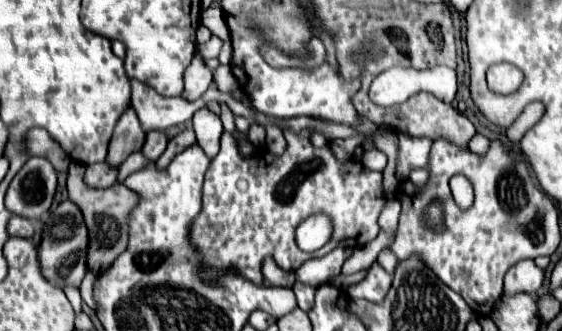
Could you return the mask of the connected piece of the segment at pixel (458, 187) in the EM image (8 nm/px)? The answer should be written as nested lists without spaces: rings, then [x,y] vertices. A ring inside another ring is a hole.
[[[455,175],[451,179],[451,191],[453,191],[453,199],[459,207],[465,209],[465,207],[469,207],[469,203],[473,203],[473,187],[463,175]]]

